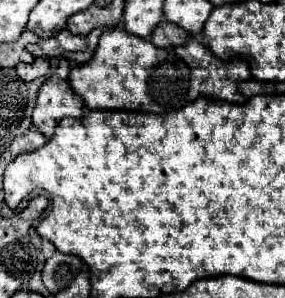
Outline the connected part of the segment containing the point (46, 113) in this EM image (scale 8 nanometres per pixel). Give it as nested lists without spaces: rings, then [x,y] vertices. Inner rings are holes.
[[[61,59],[53,77],[49,77],[37,97],[37,105],[33,109],[33,125],[51,139],[55,135],[55,127],[65,117],[81,117],[83,115],[83,99],[73,93],[67,81],[69,63]]]

